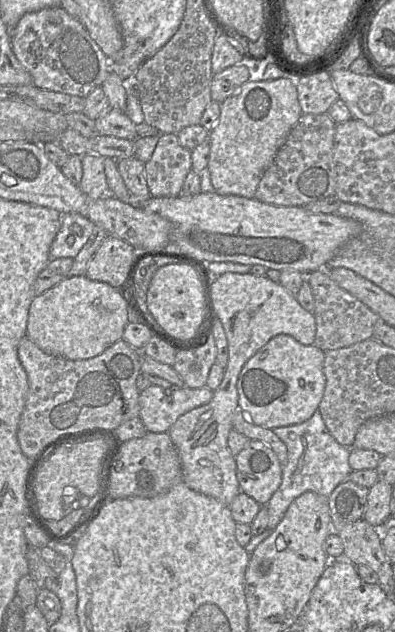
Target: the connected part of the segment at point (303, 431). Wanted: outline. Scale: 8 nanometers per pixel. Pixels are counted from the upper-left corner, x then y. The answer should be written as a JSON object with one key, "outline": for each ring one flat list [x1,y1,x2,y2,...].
{"outline":[[319,409,310,419,301,424,277,427,272,430,286,445,288,459,283,466,281,485,266,505,269,515,268,528,259,535,253,535,250,542,244,547,249,555,271,535,296,498,308,491,329,497,339,484,348,479,352,472,349,464,351,449,340,445,334,439,328,431]]}

